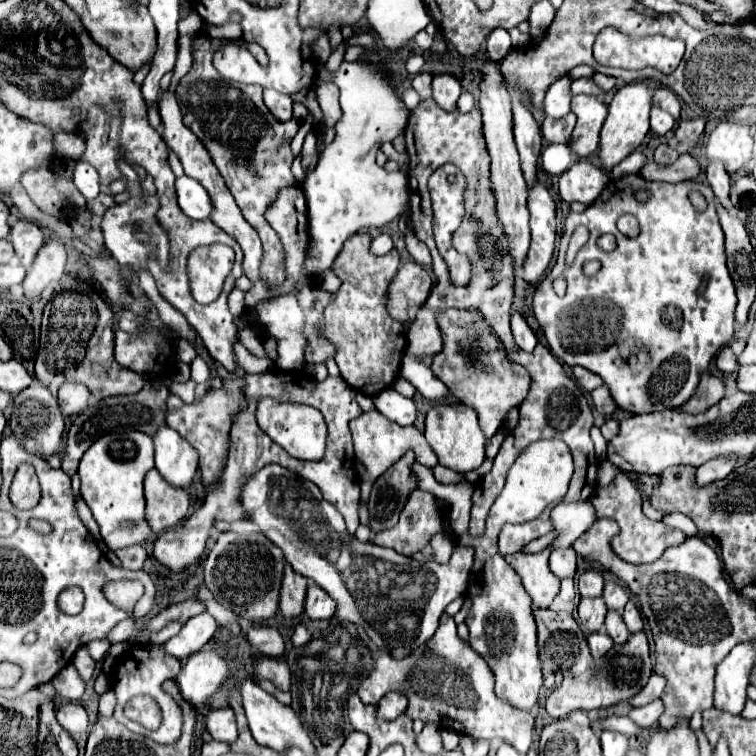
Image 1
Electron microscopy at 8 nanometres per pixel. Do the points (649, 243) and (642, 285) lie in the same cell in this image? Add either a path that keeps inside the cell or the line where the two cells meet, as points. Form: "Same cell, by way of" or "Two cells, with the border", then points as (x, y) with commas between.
Same cell, by way of (641, 279)

